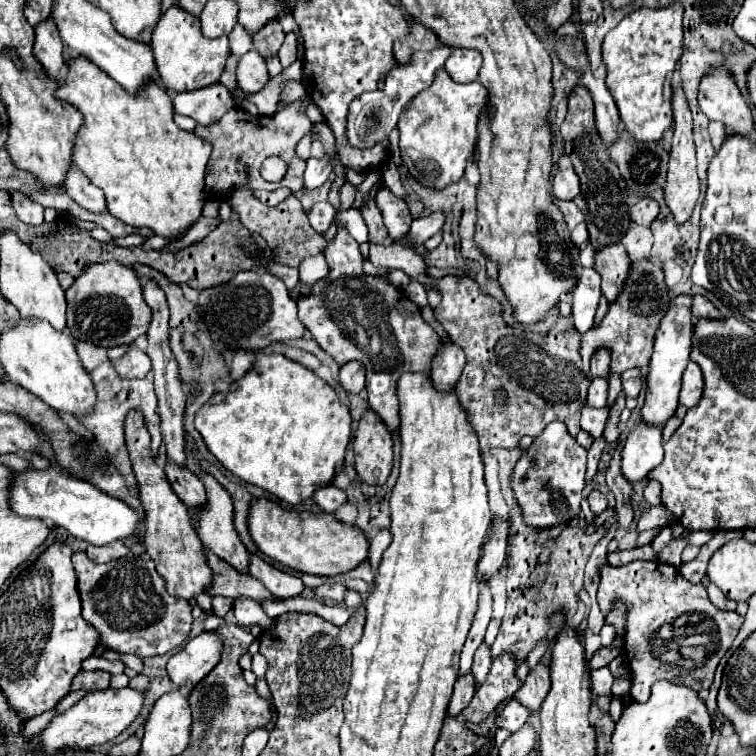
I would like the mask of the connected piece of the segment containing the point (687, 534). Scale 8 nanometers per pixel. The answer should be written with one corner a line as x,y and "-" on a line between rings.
685,530
679,538
687,538
687,544
691,546
703,546
705,542
709,542
713,536
711,530

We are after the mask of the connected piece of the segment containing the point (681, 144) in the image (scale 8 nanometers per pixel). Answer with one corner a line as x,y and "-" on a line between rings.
675,88
673,92
673,146
669,152
669,166
667,166
667,184
665,184
665,202
671,208
675,222
683,224
689,220
695,202
699,198
699,178
697,178
697,162
695,162
695,144
693,144
693,118
687,106
687,98
683,88

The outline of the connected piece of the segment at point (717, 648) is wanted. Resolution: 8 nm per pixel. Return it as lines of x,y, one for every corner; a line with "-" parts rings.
637,560
625,566
603,564
599,576
597,604
603,616
609,614
613,600
621,600
627,608
625,656
631,668
633,700
645,702
657,680
687,684
687,688
705,694
719,660
731,648
743,624
743,616
713,606
701,584
687,582
675,566
665,562

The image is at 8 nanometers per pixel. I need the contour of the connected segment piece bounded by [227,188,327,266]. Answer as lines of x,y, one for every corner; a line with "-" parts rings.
233,188
231,196
227,198
229,200
229,206
233,208
235,214
239,214
239,220
243,226
247,226
251,232
257,232
261,234
267,244
275,250
275,260
279,264
287,264
287,266
299,266
303,258
307,256
315,256
319,252
325,250
327,246
327,240
323,236
319,236
311,224
309,224
309,218
305,214
305,210
301,208
301,202
295,198
295,196
289,196
285,198
281,204
277,204
275,208
269,208
265,204
261,204
249,188

